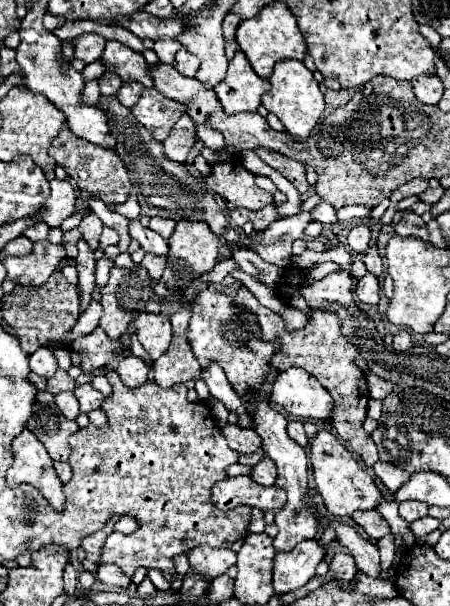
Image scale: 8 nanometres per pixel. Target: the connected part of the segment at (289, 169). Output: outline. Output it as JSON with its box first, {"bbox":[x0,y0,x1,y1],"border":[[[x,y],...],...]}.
{"bbox":[256,148,310,194],"border":[[[258,148],[256,154],[258,154],[268,166],[272,166],[276,172],[280,172],[286,180],[290,180],[290,182],[298,188],[300,194],[304,194],[304,192],[310,188],[310,184],[308,184],[308,180],[306,180],[306,168],[304,168],[304,164],[300,164],[300,162],[296,162],[296,160],[290,160],[290,158],[282,156],[282,154],[270,152],[270,150],[266,150],[266,148]]]}

